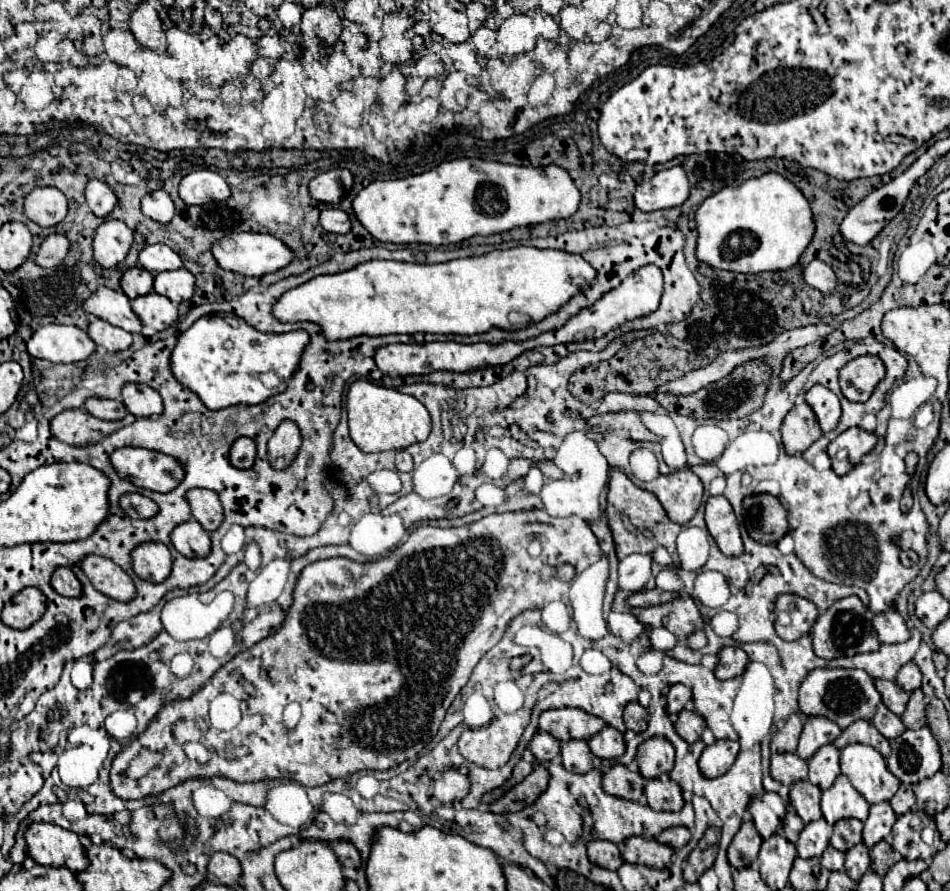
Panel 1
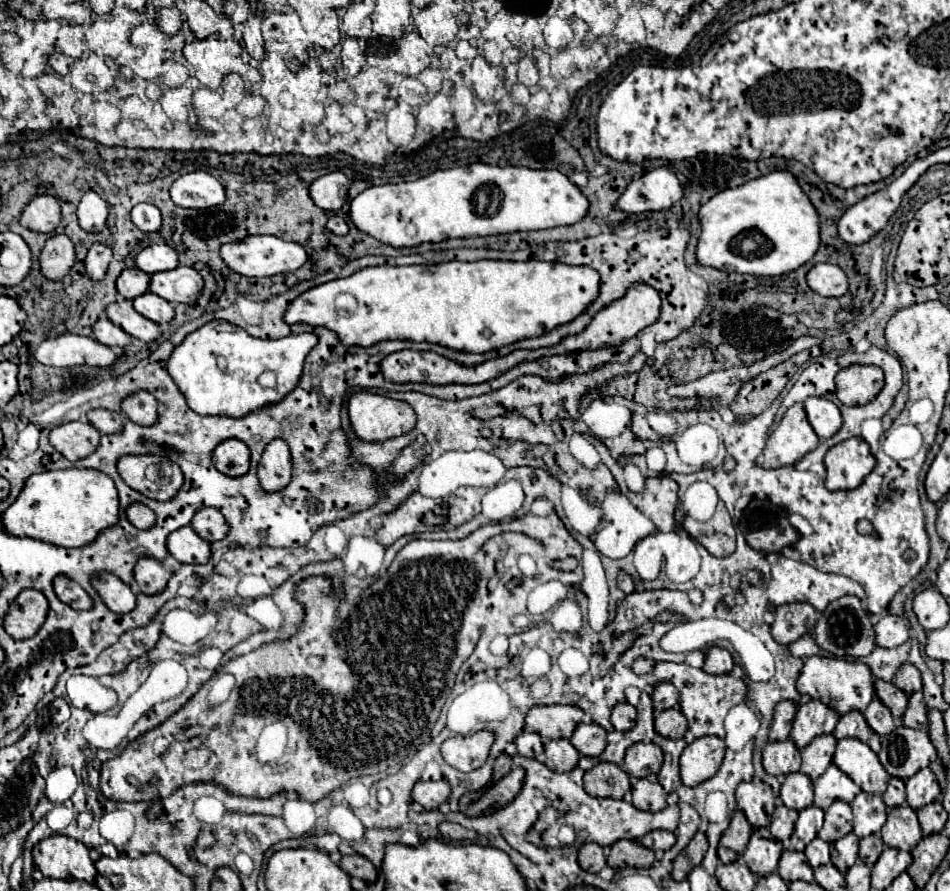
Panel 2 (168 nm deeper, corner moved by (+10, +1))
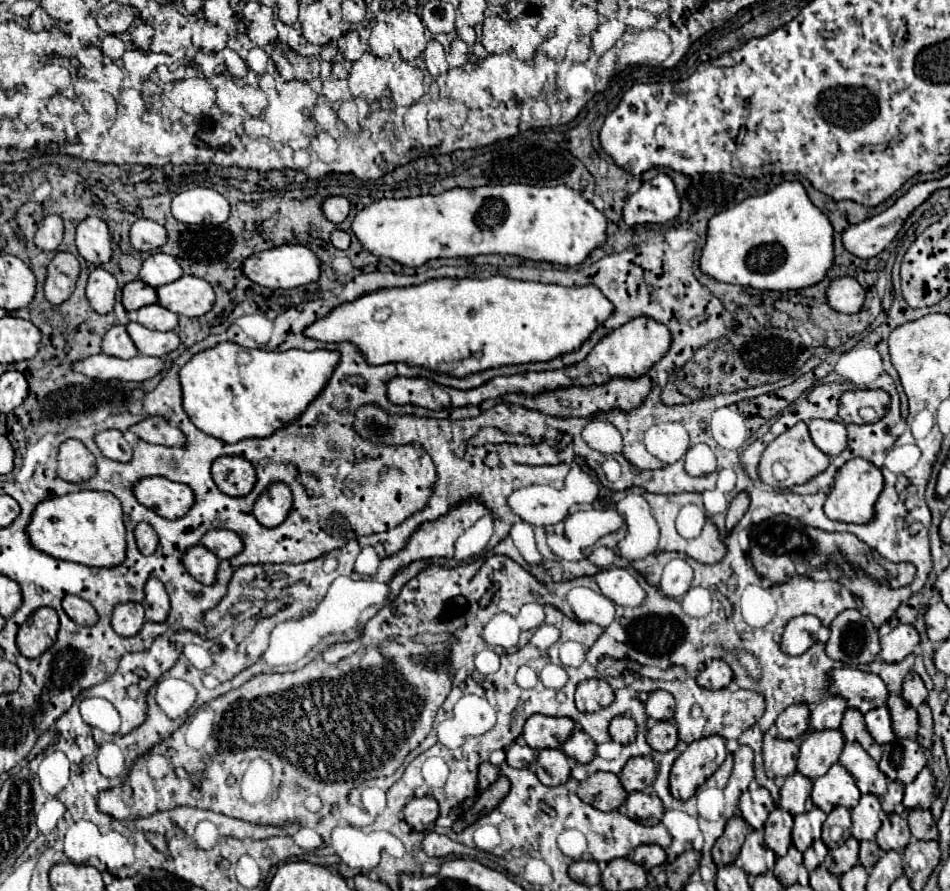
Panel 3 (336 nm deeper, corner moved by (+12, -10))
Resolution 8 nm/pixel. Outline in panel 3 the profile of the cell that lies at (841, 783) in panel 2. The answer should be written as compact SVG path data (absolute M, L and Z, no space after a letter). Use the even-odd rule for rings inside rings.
M834 763L826 775L814 781L812 801L824 813L830 813L838 805L852 809L854 805L858 805L858 799L860 791L854 783L854 777L838 763Z

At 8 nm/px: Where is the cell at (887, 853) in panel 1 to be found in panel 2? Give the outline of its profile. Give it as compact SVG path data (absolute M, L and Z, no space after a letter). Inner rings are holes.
M870 834L860 840L860 860L870 868L874 866L874 862L882 854L882 850L884 850L884 842L878 834Z

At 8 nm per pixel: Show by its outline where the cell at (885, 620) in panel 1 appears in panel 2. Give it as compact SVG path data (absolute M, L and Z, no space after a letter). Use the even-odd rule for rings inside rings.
M886 614L876 626L876 644L882 648L896 648L908 640L908 620L902 616Z

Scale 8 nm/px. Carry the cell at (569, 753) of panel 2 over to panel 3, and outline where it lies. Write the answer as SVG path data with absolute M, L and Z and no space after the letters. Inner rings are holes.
M542 749L536 759L536 775L544 785L562 785L570 777L570 759L560 749Z

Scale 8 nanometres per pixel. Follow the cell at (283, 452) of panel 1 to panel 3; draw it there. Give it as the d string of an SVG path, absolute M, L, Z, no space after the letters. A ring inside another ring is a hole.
M282 481L268 485L268 489L256 499L254 517L264 527L280 525L292 507L292 491Z

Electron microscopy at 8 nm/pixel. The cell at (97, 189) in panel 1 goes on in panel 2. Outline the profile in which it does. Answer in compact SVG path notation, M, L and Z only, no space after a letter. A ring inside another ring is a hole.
M86 192L78 204L78 222L86 232L102 232L108 218L108 204L96 194Z

